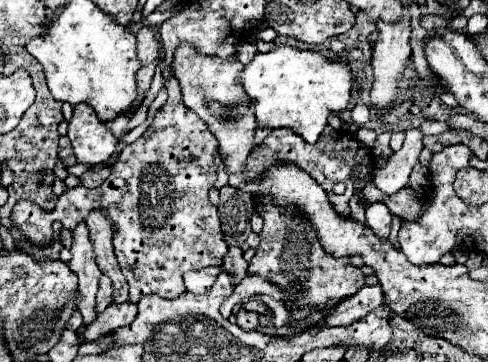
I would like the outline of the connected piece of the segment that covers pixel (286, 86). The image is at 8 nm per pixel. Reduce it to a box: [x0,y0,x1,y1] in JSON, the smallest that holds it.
[239,44,355,144]

